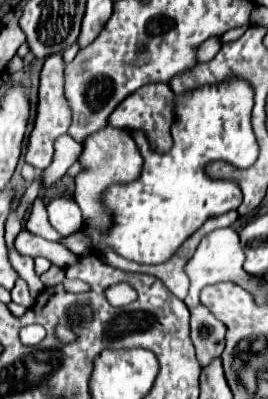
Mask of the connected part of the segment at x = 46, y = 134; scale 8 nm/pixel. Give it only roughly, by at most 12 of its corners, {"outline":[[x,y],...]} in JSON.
{"outline":[[50,55],[40,73],[36,125],[26,161],[44,171],[54,141],[68,133],[64,59]]}

